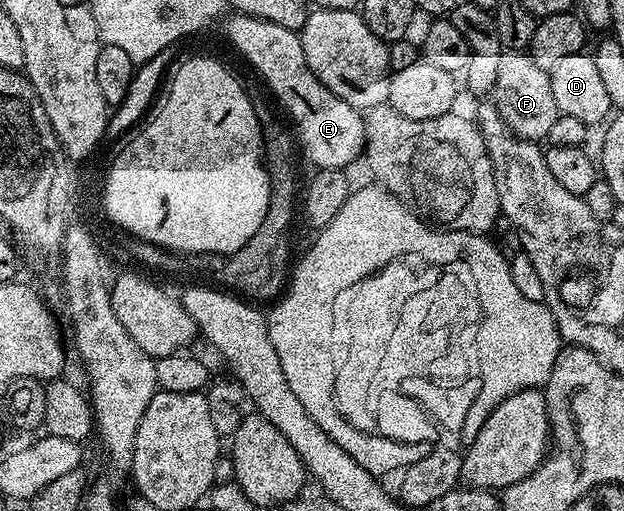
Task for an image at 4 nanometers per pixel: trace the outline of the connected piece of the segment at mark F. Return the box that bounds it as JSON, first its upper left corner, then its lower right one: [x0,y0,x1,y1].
[492,52,559,143]

